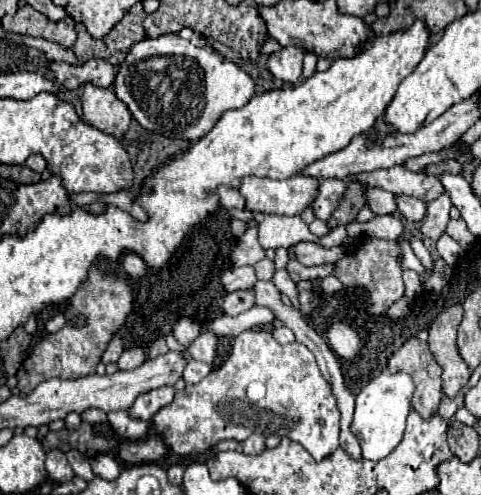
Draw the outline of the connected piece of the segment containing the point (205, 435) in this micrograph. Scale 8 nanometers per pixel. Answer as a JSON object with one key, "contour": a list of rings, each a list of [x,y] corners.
{"contour":[[[244,331],[234,339],[226,363],[214,369],[200,383],[176,391],[174,401],[162,407],[152,417],[152,429],[178,455],[204,453],[206,449],[224,439],[234,439],[242,443],[250,437],[250,433],[270,433],[300,443],[316,461],[322,461],[338,449],[340,413],[330,383],[322,377],[316,359],[310,353],[310,349],[306,349],[306,345],[298,341],[282,345],[272,337],[270,331]]]}

